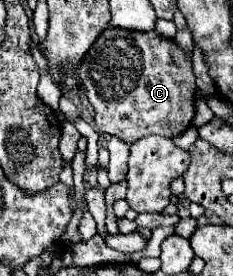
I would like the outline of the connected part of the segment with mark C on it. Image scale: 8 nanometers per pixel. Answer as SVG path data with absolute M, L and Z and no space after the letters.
M110 26L72 70L94 108L98 130L104 134L132 144L148 134L176 138L192 124L196 112L192 60L184 56L174 40L158 32L124 32Z

